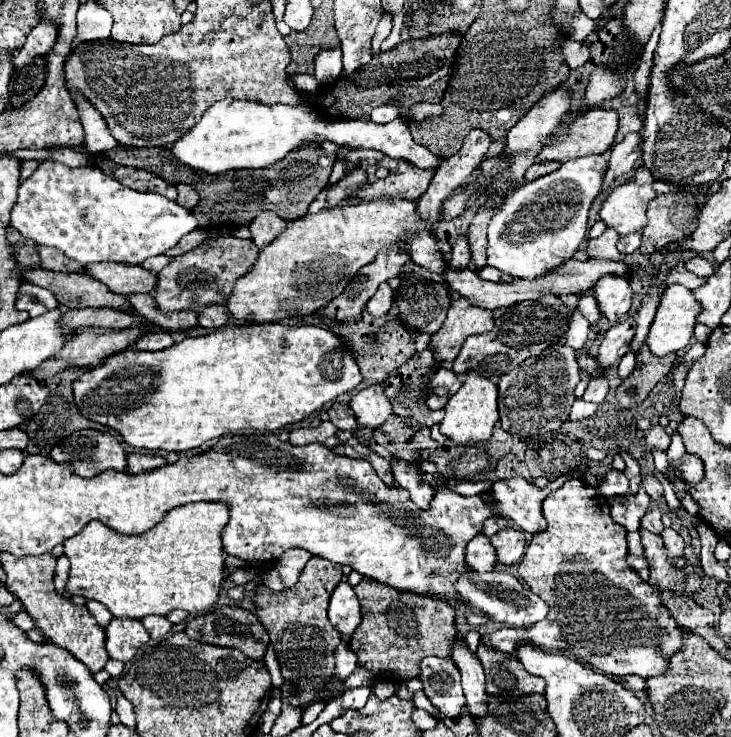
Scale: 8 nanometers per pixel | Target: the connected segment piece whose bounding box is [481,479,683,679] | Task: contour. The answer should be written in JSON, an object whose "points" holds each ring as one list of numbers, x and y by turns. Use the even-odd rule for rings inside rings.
{"points":[[569,479,543,501,543,515,547,519,547,529,533,535,533,541,519,563,519,577,549,605,549,615,529,629,505,627,483,635,481,643,503,653,515,653,523,641,533,643,545,651,563,651,569,657,577,657,577,661,591,665,595,671,615,677,639,675,647,679,663,675,669,659,681,649,683,635,669,609,661,603,659,591,627,565,627,531,611,519,609,501,583,479]]}

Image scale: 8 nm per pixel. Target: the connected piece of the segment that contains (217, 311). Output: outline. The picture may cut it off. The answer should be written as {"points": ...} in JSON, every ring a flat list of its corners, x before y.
{"points":[[209,305,209,307,199,311,197,319,199,319,199,325,203,329,215,331,215,329,221,329,227,323,227,313,225,313,223,305]]}

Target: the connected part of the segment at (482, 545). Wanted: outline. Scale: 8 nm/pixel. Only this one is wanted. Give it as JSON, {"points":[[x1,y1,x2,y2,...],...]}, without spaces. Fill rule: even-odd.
{"points":[[479,533,473,541,469,541,469,545,467,545,467,565,473,571,479,571,479,573,487,573,487,571,495,569,497,555,495,555,495,549,489,543,487,535]]}

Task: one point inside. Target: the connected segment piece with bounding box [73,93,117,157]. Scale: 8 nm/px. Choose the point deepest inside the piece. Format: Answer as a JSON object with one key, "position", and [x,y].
{"position":[98,140]}

